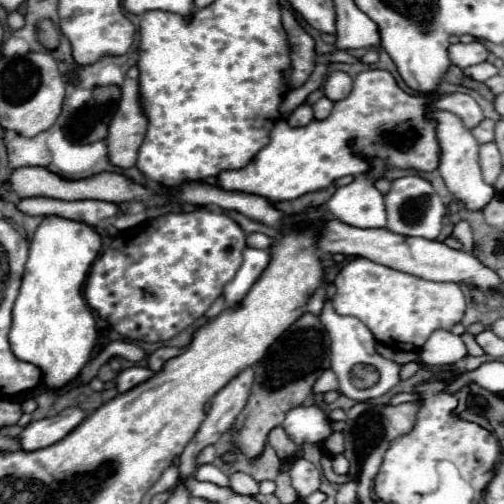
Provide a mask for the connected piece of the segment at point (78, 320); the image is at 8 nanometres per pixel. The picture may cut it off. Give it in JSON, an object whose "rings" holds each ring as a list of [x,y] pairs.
{"rings":[[[56,215],[44,217],[30,241],[22,287],[12,311],[10,345],[18,359],[42,369],[48,387],[60,389],[74,381],[94,349],[96,321],[82,289],[100,247],[102,237],[92,225]]]}

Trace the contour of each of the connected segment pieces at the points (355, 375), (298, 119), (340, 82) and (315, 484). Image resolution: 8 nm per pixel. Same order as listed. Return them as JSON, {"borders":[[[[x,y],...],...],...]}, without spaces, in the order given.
{"borders":[[[[326,301],[324,311],[320,315],[320,321],[324,323],[324,327],[330,335],[330,341],[332,341],[332,355],[330,355],[332,371],[336,373],[338,383],[340,383],[340,391],[346,397],[350,397],[354,401],[368,401],[368,399],[382,397],[394,385],[398,385],[400,365],[390,361],[390,359],[384,359],[376,351],[374,335],[368,331],[368,327],[364,327],[364,323],[360,323],[360,319],[338,315],[332,309],[332,303]]],[[[304,103],[304,105],[300,105],[292,115],[290,115],[290,119],[288,119],[288,125],[290,127],[302,127],[302,125],[308,125],[310,121],[312,121],[312,107],[308,105],[308,103]]],[[[334,71],[326,77],[324,81],[324,95],[332,101],[340,101],[344,99],[350,91],[352,91],[352,77],[344,71]]],[[[301,456],[292,460],[288,473],[290,473],[292,487],[296,489],[299,501],[305,501],[308,495],[320,488],[320,471]]]]}

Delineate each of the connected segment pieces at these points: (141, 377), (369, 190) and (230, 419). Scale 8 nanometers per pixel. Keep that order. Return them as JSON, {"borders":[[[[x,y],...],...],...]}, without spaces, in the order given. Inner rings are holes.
{"borders":[[[[130,367],[130,369],[124,369],[118,373],[118,379],[116,379],[116,387],[120,393],[124,391],[130,391],[132,387],[144,383],[146,379],[150,379],[154,375],[152,369],[148,367]]],[[[372,175],[356,177],[346,187],[338,187],[328,199],[326,209],[332,217],[354,227],[386,227],[384,197],[374,187]]],[[[246,367],[242,373],[238,373],[228,385],[224,385],[224,387],[214,395],[212,407],[210,407],[210,411],[208,411],[204,423],[200,425],[200,429],[198,429],[196,435],[190,439],[190,443],[186,445],[184,453],[182,453],[180,459],[178,459],[178,463],[180,463],[180,477],[194,475],[194,473],[196,473],[196,463],[194,463],[194,461],[196,461],[198,453],[200,453],[204,447],[208,447],[208,445],[214,445],[214,443],[220,439],[220,435],[222,435],[224,431],[230,431],[230,429],[232,429],[232,425],[234,425],[238,413],[240,413],[240,411],[244,409],[244,405],[246,405],[246,399],[248,399],[252,381],[254,381],[254,367]]]]}

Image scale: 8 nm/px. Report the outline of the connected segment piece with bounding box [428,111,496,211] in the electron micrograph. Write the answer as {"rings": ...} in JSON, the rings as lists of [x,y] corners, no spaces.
{"rings":[[[428,111],[428,117],[436,119],[438,121],[438,143],[440,143],[440,151],[442,151],[442,157],[440,157],[440,175],[446,183],[446,187],[450,189],[450,193],[456,197],[456,201],[460,201],[466,209],[470,211],[482,211],[490,201],[492,197],[496,195],[494,187],[484,183],[482,175],[480,175],[480,167],[478,167],[478,141],[474,139],[474,135],[470,133],[470,129],[466,129],[460,119],[448,111]]]}

